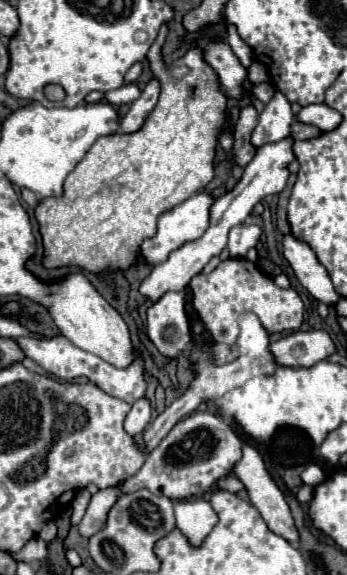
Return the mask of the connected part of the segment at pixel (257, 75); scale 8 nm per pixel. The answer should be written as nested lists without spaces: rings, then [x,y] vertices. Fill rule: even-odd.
[[[255,61],[255,63],[251,63],[251,67],[249,67],[249,81],[251,81],[253,85],[269,81],[267,67],[263,67],[263,63],[257,63],[257,61]]]

